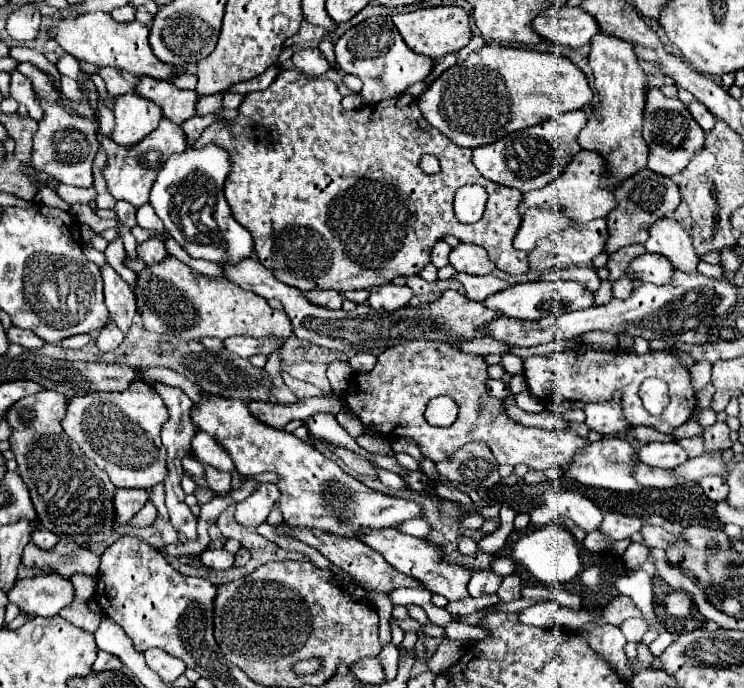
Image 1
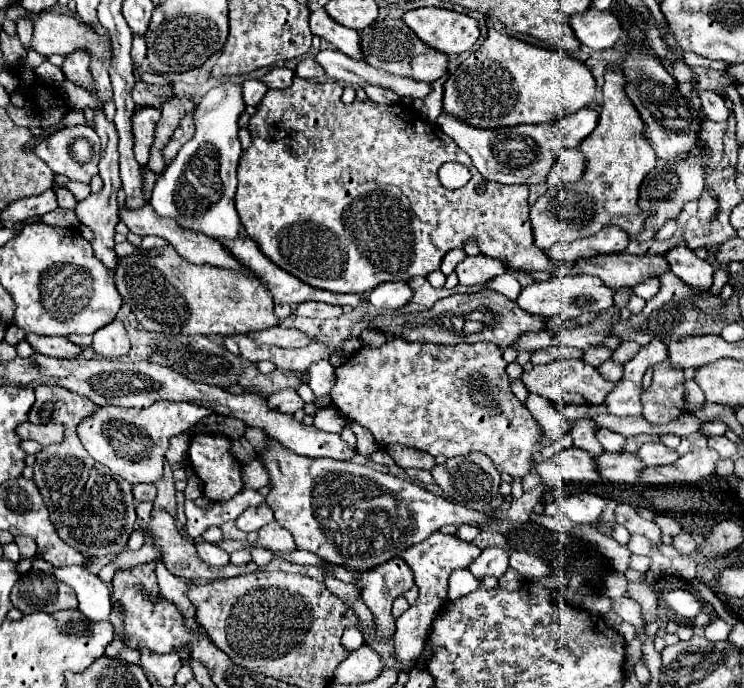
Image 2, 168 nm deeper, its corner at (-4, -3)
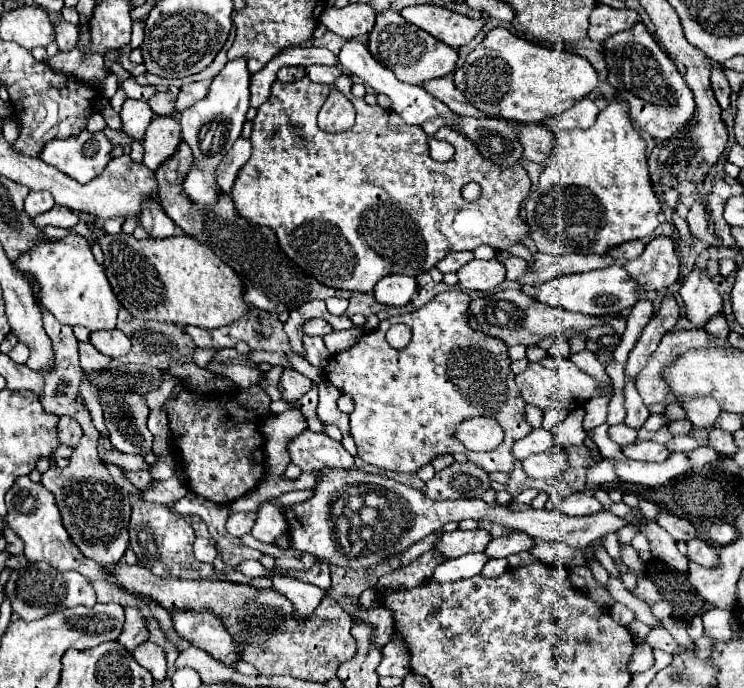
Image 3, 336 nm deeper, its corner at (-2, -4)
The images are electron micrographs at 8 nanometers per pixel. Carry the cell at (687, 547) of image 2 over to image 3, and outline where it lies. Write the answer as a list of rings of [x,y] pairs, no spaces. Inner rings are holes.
[[[693,539],[687,545],[689,545],[689,555],[687,557],[693,559],[695,563],[699,563],[703,567],[717,567],[719,565],[719,553],[709,543],[705,543],[701,539]]]

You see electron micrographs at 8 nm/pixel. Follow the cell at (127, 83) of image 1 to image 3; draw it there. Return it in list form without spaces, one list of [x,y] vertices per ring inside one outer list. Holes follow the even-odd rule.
[[[155,93],[147,101],[155,115],[173,115],[175,113],[175,95],[173,93]]]

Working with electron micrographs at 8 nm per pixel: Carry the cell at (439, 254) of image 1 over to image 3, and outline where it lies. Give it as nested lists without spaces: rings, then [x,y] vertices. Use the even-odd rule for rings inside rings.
[[[459,251],[459,253],[449,253],[445,259],[441,259],[437,263],[437,269],[441,273],[455,273],[459,271],[465,263],[469,263],[473,259],[473,253],[471,251]]]

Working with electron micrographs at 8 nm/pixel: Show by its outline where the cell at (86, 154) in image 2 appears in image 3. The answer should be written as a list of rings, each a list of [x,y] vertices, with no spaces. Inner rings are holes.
[[[81,131],[77,137],[49,141],[41,159],[75,181],[87,183],[105,169],[111,161],[111,151],[113,145],[105,133],[93,135],[89,131]]]

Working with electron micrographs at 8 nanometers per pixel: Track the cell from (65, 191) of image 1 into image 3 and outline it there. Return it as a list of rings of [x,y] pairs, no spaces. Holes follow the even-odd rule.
[[[31,191],[25,199],[25,211],[31,217],[37,217],[37,215],[49,211],[53,205],[55,205],[55,201],[53,201],[51,193],[47,193],[47,191]]]

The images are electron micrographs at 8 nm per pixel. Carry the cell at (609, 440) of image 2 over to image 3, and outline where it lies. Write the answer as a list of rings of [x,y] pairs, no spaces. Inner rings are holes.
[[[617,423],[617,425],[611,425],[609,427],[609,437],[623,447],[623,445],[633,443],[637,439],[637,429],[627,427],[625,423]]]

